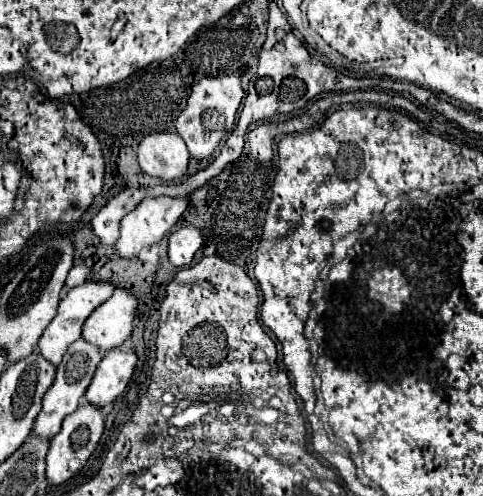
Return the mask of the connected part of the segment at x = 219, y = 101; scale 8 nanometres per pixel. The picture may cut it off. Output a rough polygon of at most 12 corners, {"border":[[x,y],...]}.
{"border":[[239,77],[193,85],[175,123],[191,157],[205,159],[231,131]]}

